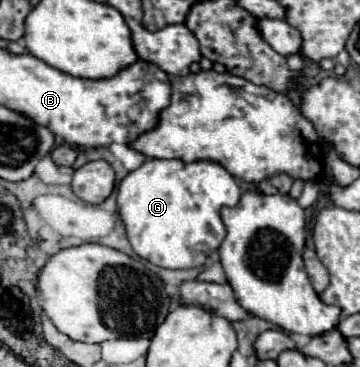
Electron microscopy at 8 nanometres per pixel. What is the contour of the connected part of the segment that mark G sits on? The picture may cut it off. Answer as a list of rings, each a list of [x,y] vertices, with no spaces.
[[[148,158],[118,188],[118,210],[132,250],[154,266],[174,270],[204,266],[208,252],[218,250],[226,236],[220,218],[222,206],[236,206],[238,200],[240,186],[236,178],[210,160],[182,162],[176,158]]]

